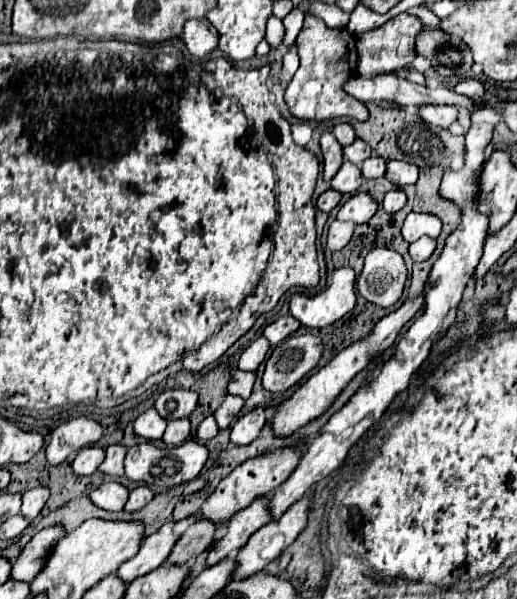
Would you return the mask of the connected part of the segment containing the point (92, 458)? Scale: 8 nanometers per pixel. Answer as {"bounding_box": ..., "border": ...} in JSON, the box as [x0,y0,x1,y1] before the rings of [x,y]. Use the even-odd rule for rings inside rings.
{"bounding_box":[72,446,104,476],"border":[[[98,446],[82,448],[72,462],[72,472],[76,476],[90,476],[98,470],[102,460],[104,460],[104,450],[102,448],[98,448]]]}

